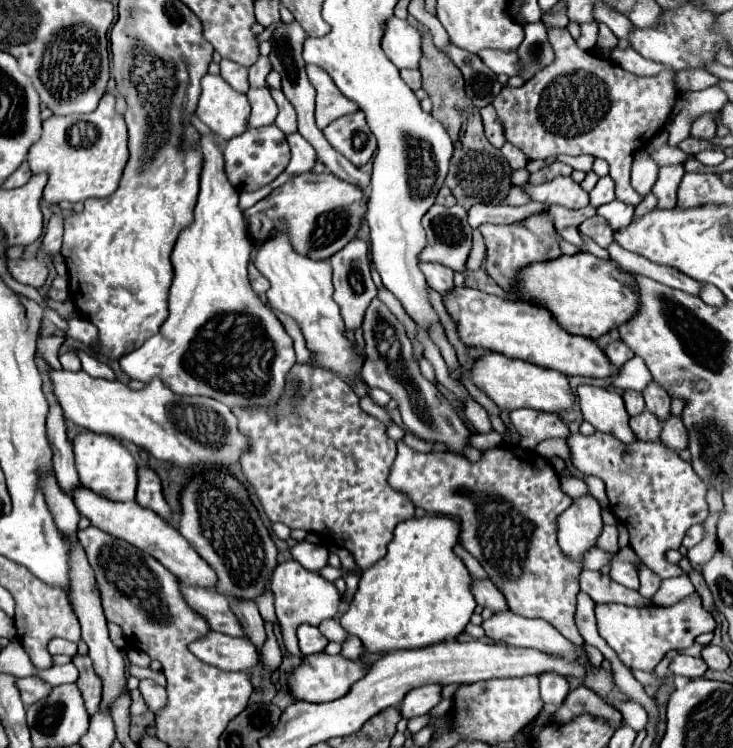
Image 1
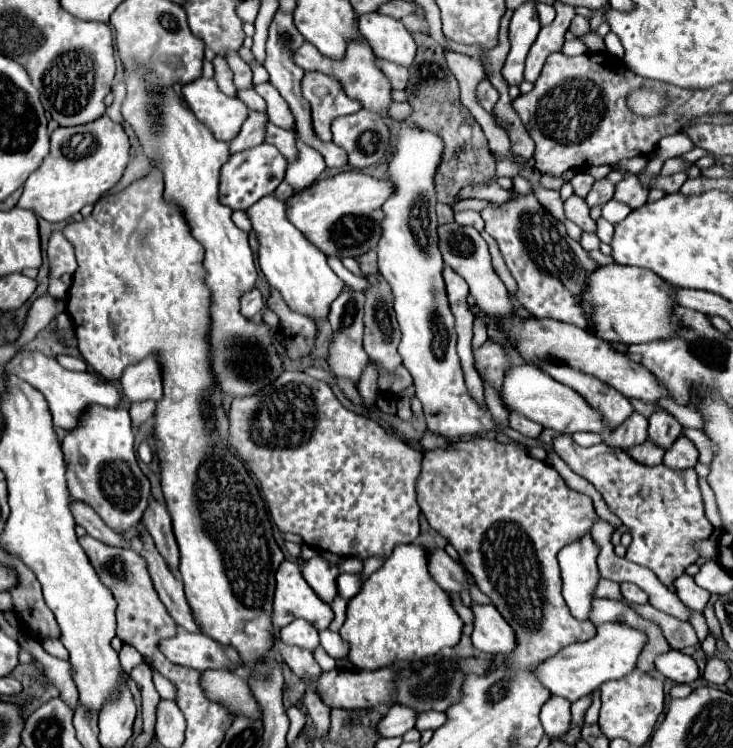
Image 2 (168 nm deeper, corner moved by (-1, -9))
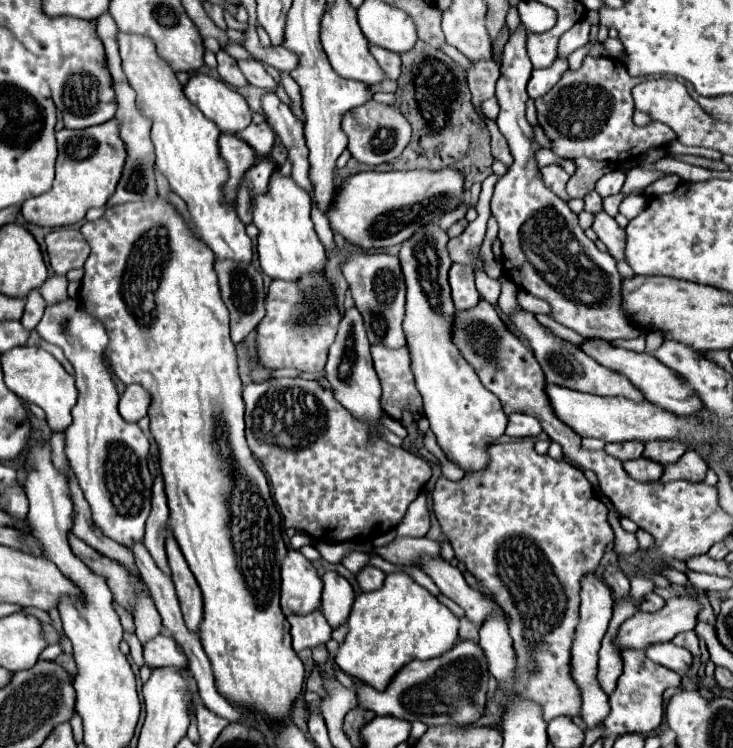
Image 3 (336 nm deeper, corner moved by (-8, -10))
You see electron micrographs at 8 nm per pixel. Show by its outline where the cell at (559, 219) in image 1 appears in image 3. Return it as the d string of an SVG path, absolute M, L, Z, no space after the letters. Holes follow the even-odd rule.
M622 192L604 198L604 210L606 210L610 216L616 216L616 214L618 214L618 206L620 206L622 200L624 200L624 194L622 194Z

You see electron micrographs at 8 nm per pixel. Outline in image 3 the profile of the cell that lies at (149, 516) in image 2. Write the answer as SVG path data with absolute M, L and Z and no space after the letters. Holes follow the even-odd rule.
M172 534L166 540L166 552L168 552L170 570L172 570L172 582L176 586L180 608L184 612L184 622L188 624L188 628L192 628L192 632L198 634L200 620L204 616L204 604L202 604L200 586L198 586L196 578L192 576L192 572L190 572L186 560L184 560L176 540L172 538Z

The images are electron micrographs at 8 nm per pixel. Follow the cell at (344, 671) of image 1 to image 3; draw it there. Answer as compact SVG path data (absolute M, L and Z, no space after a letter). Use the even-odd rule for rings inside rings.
M460 640L454 648L444 652L438 658L432 660L412 660L406 664L390 682L390 686L384 692L372 690L372 686L360 684L358 686L358 700L362 708L368 708L376 712L378 716L392 716L402 718L408 722L420 720L426 726L472 726L476 724L486 708L486 692L488 692L488 662L484 656L484 650L474 640Z

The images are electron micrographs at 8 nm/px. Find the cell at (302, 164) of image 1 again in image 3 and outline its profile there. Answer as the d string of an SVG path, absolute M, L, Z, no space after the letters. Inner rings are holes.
M266 122L250 124L248 128L244 128L242 132L236 132L236 134L246 144L250 144L256 154L264 154L264 156L270 154L272 144L274 144L274 132L272 132L272 128Z

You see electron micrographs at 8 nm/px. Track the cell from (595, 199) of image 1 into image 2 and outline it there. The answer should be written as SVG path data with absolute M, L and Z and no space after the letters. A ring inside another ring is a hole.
M599 179L593 185L593 189L589 191L589 195L585 197L585 201L587 201L589 207L595 207L595 205L603 207L607 201L613 199L613 193L615 193L615 185L611 181L607 181L607 179Z

